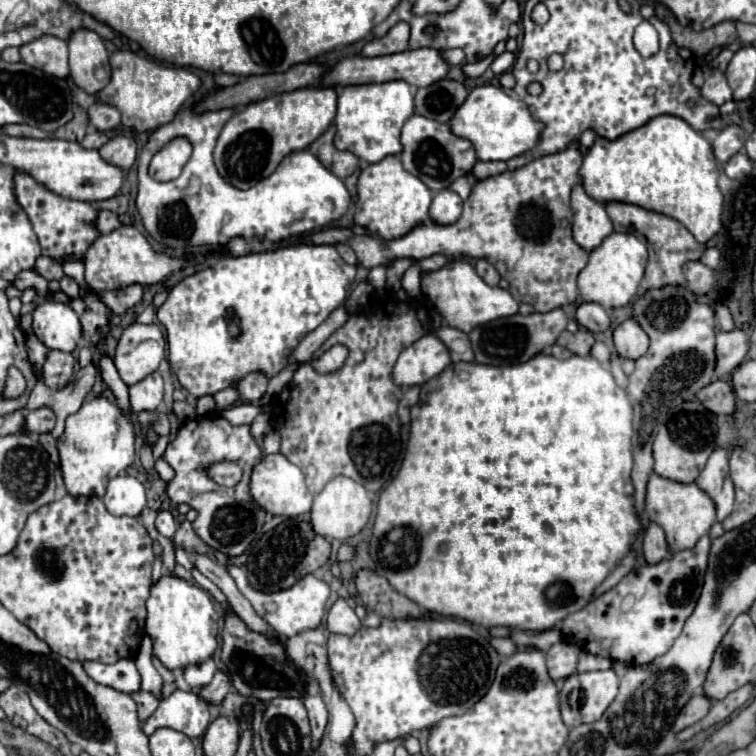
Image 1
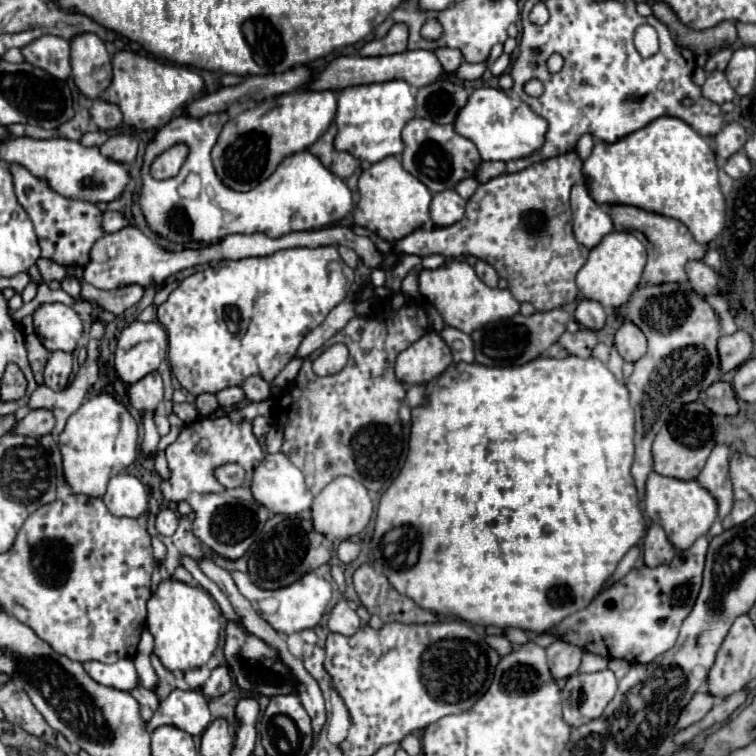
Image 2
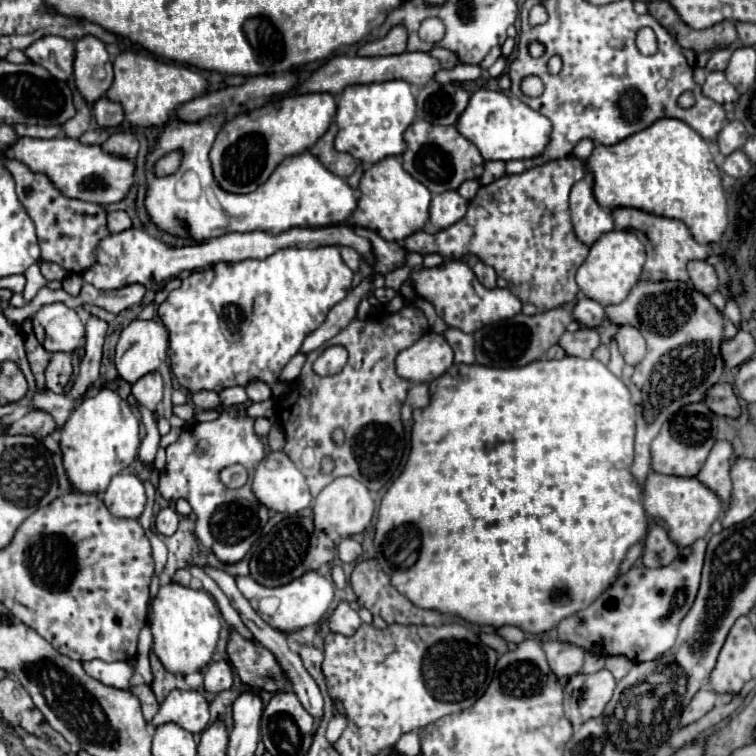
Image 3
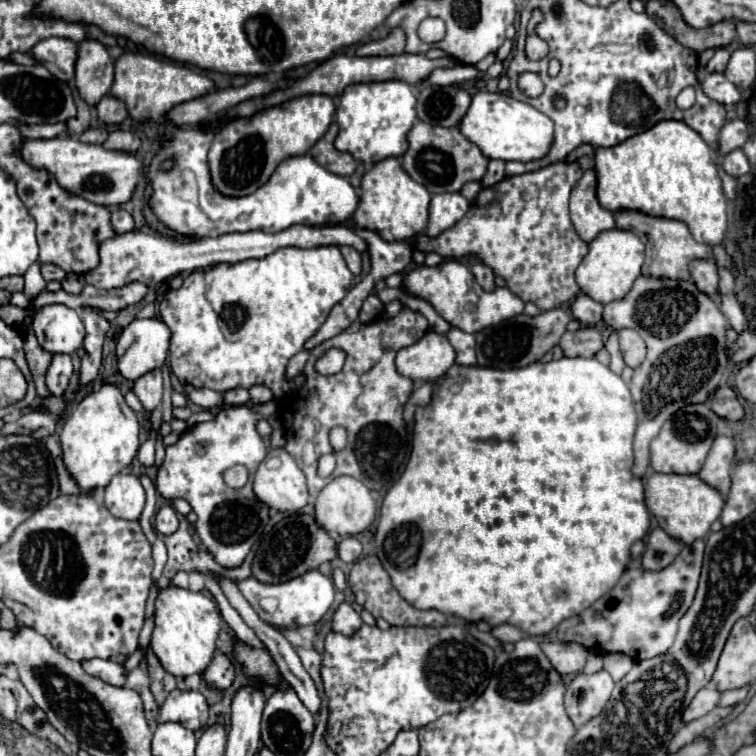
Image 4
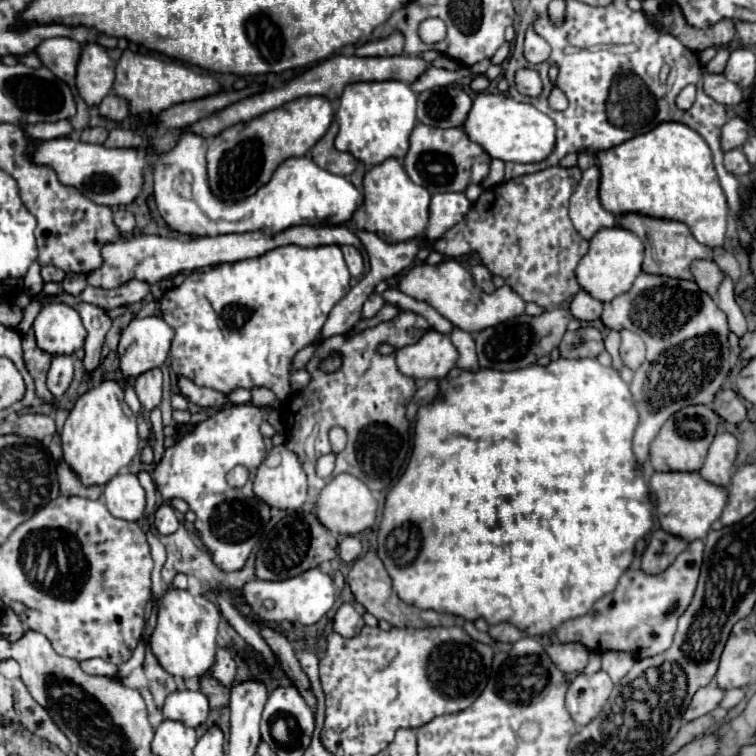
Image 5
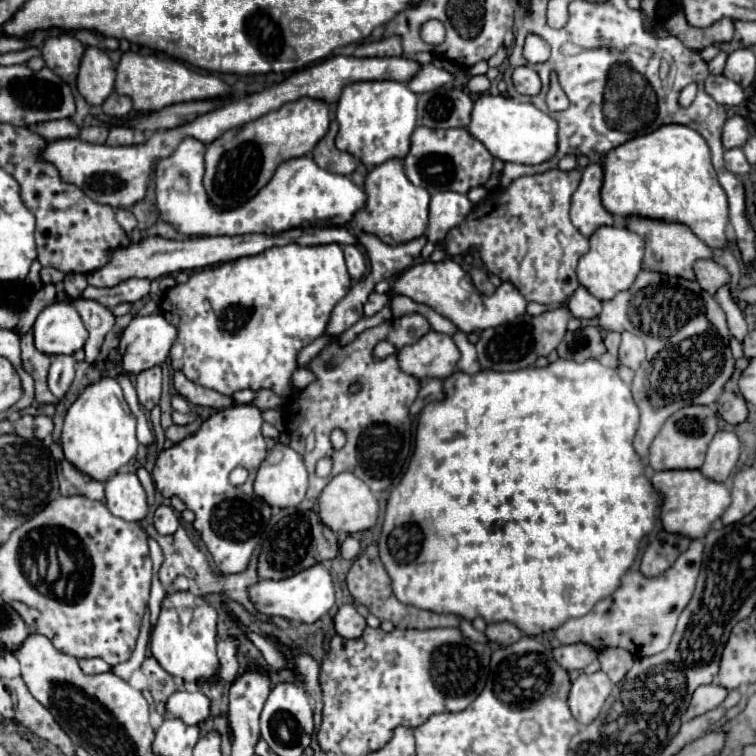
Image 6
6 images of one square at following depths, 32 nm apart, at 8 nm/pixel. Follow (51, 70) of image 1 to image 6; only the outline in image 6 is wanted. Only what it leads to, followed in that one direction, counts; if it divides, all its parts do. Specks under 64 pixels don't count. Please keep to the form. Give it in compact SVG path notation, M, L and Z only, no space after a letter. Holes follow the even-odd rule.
M72 34L50 36L42 46L42 58L48 68L52 68L64 82L74 84L78 76L78 66L84 56L84 46Z

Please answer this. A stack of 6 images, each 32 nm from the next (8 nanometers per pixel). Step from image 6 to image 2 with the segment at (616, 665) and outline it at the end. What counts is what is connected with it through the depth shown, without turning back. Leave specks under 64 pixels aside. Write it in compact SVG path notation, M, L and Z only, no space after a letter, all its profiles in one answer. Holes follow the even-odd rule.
M610 658L610 660L608 660L608 668L614 672L616 678L622 678L622 676L628 672L630 664L628 664L628 660L616 660L616 658Z

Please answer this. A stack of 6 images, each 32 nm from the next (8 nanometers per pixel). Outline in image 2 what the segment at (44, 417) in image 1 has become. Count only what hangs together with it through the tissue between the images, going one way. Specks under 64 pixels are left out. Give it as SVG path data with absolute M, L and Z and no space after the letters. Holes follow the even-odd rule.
M30 410L22 420L16 422L14 434L24 434L24 436L46 436L54 428L54 416L48 410Z

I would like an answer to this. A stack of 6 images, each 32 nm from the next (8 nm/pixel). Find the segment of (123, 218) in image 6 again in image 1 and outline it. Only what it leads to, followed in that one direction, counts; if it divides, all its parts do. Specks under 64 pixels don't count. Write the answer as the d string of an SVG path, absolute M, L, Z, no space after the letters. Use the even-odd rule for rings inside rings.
M104 210L104 212L100 212L96 226L98 226L98 230L100 230L102 234L108 234L108 232L112 232L112 230L120 228L120 226L122 226L122 222L120 222L120 218L118 218L114 212Z

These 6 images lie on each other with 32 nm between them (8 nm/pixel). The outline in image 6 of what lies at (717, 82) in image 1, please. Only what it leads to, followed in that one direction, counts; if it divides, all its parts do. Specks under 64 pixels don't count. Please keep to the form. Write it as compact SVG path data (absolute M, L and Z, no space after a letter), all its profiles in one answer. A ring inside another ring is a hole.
M708 76L706 92L722 106L738 106L744 100L744 88L724 76Z

